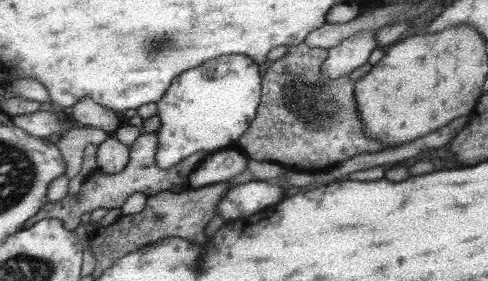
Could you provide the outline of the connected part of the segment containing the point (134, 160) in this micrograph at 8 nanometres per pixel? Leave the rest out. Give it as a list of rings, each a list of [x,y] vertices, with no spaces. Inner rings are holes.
[[[156,132],[140,134],[130,144],[129,160],[121,172],[117,174],[105,174],[99,170],[92,172],[82,181],[82,185],[79,186],[77,194],[67,194],[61,200],[57,200],[57,202],[46,202],[43,206],[39,207],[35,216],[31,216],[31,218],[23,222],[20,227],[21,230],[26,230],[32,224],[44,218],[56,218],[62,222],[66,230],[74,230],[75,227],[80,224],[79,216],[84,212],[90,213],[92,210],[95,210],[95,208],[120,208],[123,201],[125,201],[130,194],[141,193],[150,197],[163,191],[180,193],[187,190],[190,172],[205,160],[208,153],[201,150],[179,161],[177,165],[163,170],[162,168],[160,169],[155,161],[157,146],[158,135]]]

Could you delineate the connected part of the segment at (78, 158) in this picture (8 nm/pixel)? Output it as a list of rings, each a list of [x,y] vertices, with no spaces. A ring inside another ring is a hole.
[[[67,127],[54,144],[59,149],[59,154],[65,163],[64,175],[71,179],[80,173],[79,166],[82,164],[84,145],[98,145],[108,134],[101,129],[93,127],[83,127],[72,129]]]

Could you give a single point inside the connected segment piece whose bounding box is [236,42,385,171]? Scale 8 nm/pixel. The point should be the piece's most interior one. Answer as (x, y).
(305, 120)

